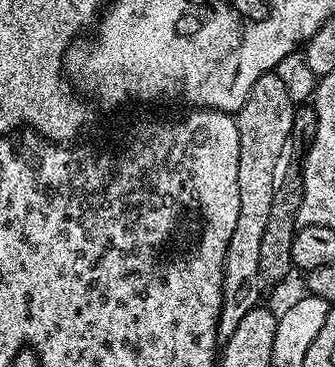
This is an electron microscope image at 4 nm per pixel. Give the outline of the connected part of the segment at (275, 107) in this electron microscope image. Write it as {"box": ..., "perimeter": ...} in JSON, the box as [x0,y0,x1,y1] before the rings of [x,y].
{"box":[217,71,297,341],"perimeter":[[[266,71],[257,77],[257,81],[253,81],[253,89],[249,89],[245,105],[241,105],[235,115],[237,133],[241,137],[241,157],[237,157],[237,189],[241,189],[241,209],[237,209],[237,226],[233,228],[233,237],[229,237],[229,249],[225,253],[223,266],[223,304],[217,325],[217,333],[223,341],[231,336],[233,329],[237,329],[241,317],[245,317],[252,306],[247,298],[251,295],[251,286],[259,279],[261,236],[269,222],[277,176],[284,162],[283,150],[287,143],[292,142],[291,130],[296,114],[297,104],[289,97],[285,81],[281,81],[275,71]]]}

